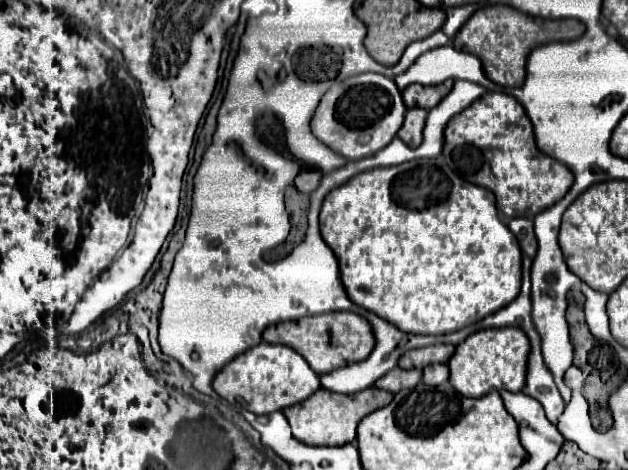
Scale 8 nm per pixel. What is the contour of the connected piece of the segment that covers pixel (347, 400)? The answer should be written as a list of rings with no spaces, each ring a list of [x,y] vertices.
[[[319,388],[311,398],[307,398],[305,402],[299,402],[295,406],[289,406],[283,410],[285,418],[291,424],[293,436],[303,442],[303,444],[311,444],[311,446],[333,446],[333,444],[347,444],[353,442],[357,438],[357,424],[371,412],[387,406],[393,400],[393,394],[381,388],[367,388],[355,394],[335,394],[329,390]]]

